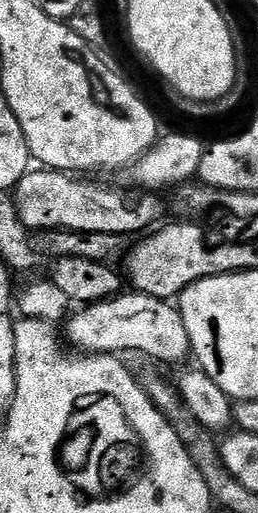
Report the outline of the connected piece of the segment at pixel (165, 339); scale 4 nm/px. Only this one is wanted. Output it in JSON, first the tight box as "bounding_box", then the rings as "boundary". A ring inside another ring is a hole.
{"bounding_box":[69,293,191,363],"boundary":[[[122,293],[113,296],[112,299],[104,299],[101,303],[91,303],[82,306],[69,319],[69,339],[74,343],[76,350],[81,353],[88,353],[90,355],[113,355],[114,353],[121,353],[117,351],[138,351],[141,355],[150,355],[153,359],[158,359],[161,363],[181,363],[186,358],[187,360],[191,355],[191,348],[189,346],[189,338],[185,335],[185,328],[181,326],[181,316],[179,314],[178,308],[176,306],[170,305],[164,299],[156,299],[150,295],[144,293],[132,293],[133,295],[128,295],[128,293]]]}

